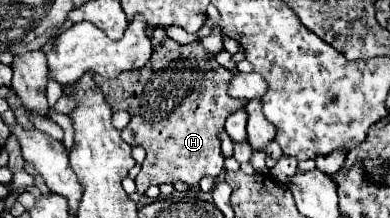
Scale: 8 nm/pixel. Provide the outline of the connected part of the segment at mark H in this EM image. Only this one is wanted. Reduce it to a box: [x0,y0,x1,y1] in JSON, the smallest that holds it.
[95,26,247,194]

